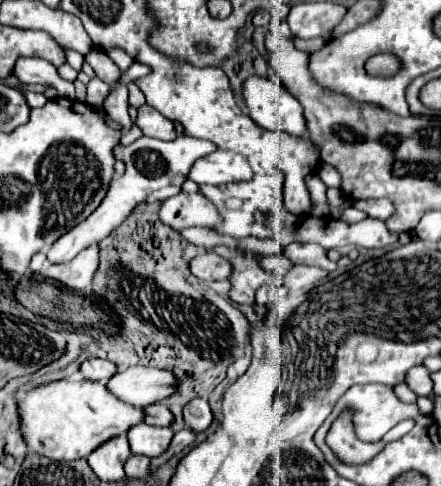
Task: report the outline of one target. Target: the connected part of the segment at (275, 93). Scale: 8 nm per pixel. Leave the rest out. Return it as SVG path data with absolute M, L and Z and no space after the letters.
M249 76L243 82L243 102L249 116L265 130L283 130L307 138L303 108L281 82Z

